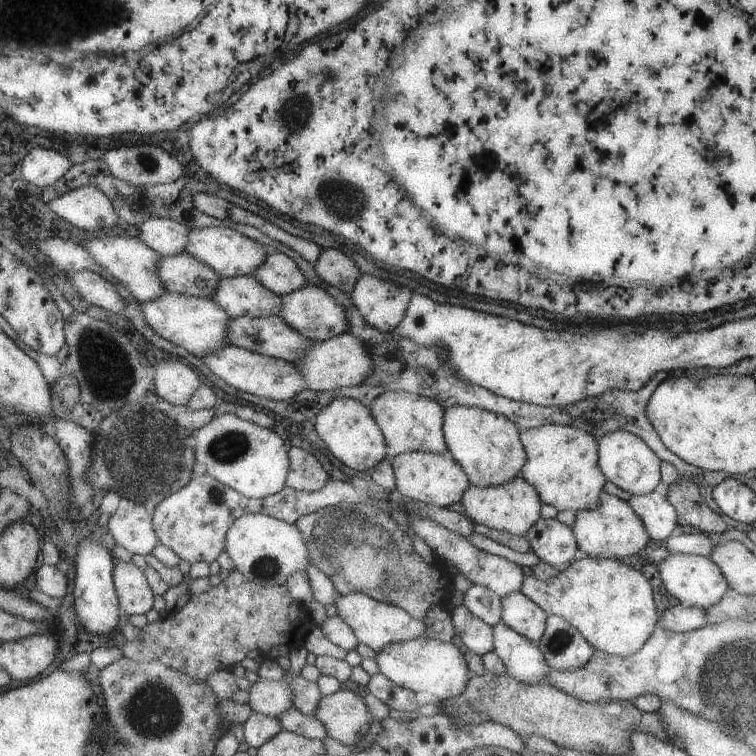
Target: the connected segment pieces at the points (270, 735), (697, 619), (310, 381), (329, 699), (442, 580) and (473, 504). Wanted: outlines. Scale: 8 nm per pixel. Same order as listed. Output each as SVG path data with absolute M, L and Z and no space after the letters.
M255 711L249 721L244 724L245 742L250 747L259 750L267 742L276 738L283 730L281 719Z
M670 607L661 614L661 626L673 633L685 633L708 625L706 612L700 607Z
M345 333L329 340L315 341L315 344L307 350L307 354L294 364L297 364L310 392L313 393L331 394L332 391L339 390L339 388L361 384L373 372L373 360L371 360L369 352L365 350L363 342L351 333Z
M346 689L324 696L315 716L326 724L331 738L349 746L359 744L372 724L361 696Z
M366 501L354 506L327 506L317 513L304 515L296 526L302 530L310 546L310 562L333 580L340 595L361 592L375 601L401 608L414 619L423 619L431 607L444 604L449 578L445 578L439 568L431 568L423 562L419 554L413 550L411 536L390 518L387 510L381 505Z
M520 476L495 487L478 488L470 485L460 502L465 509L464 515L472 523L516 536L525 536L527 530L530 530L531 526L537 522L542 504L535 488Z

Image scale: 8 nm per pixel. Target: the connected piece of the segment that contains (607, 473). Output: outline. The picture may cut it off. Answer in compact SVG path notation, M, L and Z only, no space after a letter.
M615 430L599 436L597 441L597 466L603 477L630 495L651 493L660 482L659 457L635 434Z

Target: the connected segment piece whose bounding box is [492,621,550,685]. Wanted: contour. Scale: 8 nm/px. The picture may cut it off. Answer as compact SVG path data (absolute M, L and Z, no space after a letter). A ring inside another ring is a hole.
M500 621L492 628L493 653L506 669L506 674L527 685L539 685L550 669L535 641L524 638Z

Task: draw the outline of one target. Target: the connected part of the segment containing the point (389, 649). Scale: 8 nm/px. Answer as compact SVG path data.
M412 639L385 646L375 656L379 673L388 680L413 693L426 692L439 702L454 698L464 692L471 676L457 643L445 643L437 639Z

